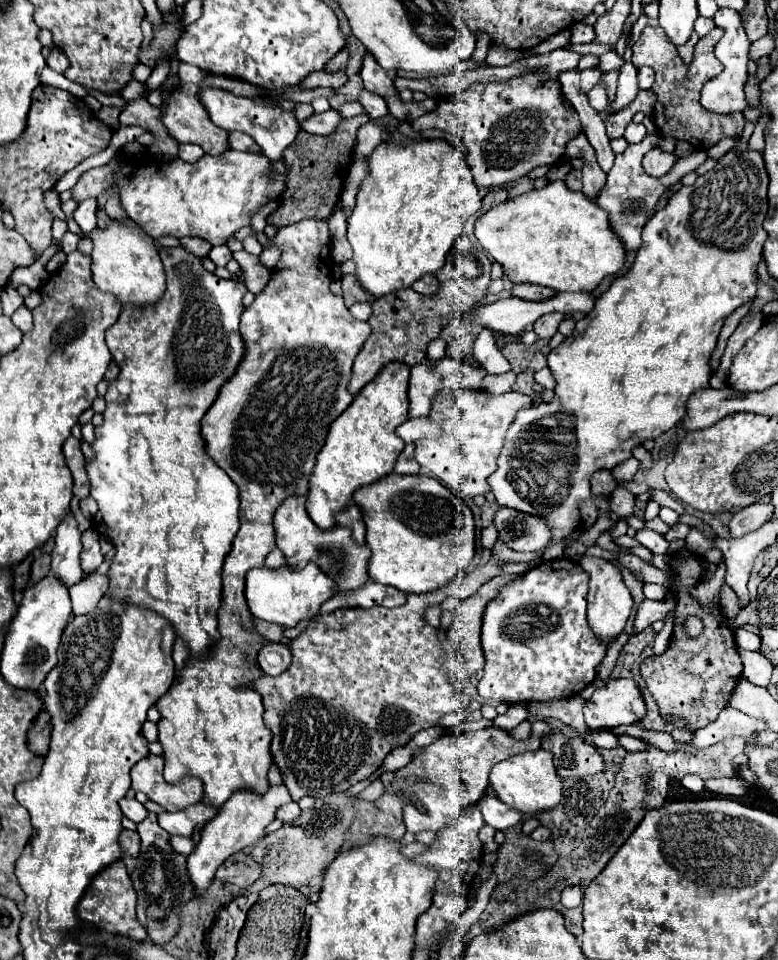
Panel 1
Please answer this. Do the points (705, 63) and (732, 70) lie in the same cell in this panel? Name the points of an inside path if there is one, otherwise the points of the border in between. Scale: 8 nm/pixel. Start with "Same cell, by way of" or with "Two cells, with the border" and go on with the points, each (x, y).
Two cells, with the border (721, 39), (715, 45), (713, 55), (723, 64), (723, 72), (719, 73), (717, 78), (707, 81), (701, 91)

